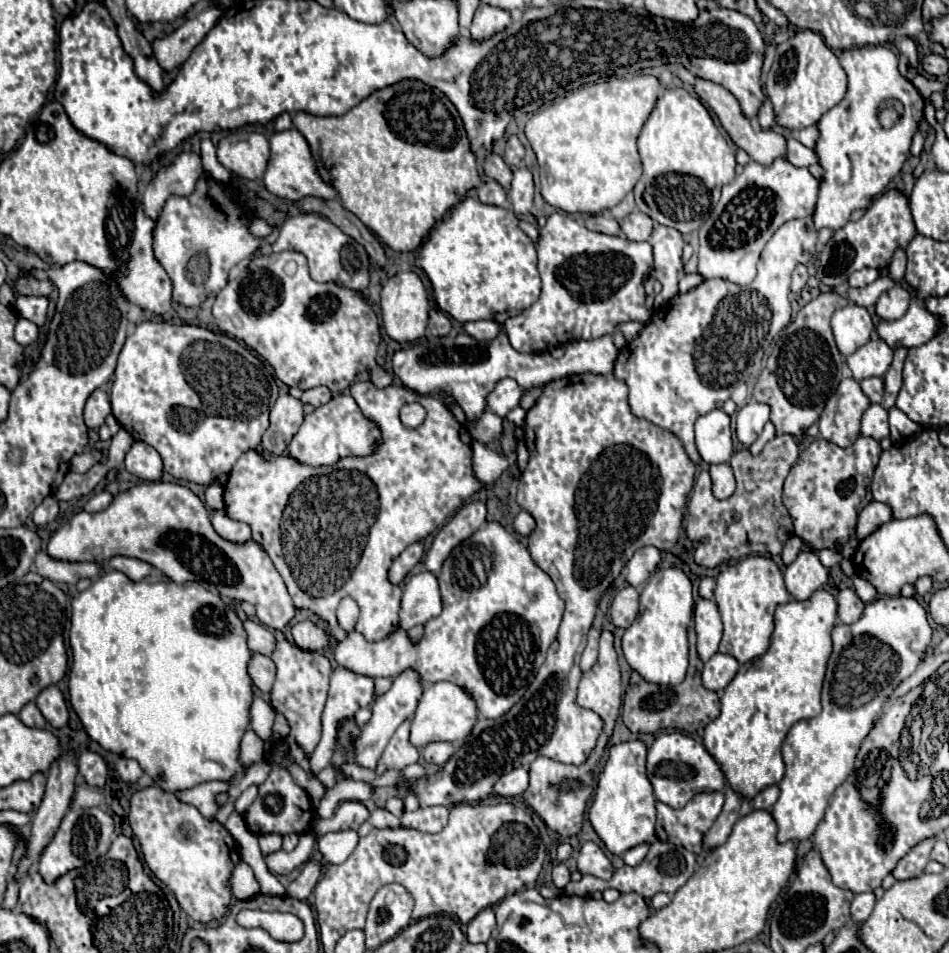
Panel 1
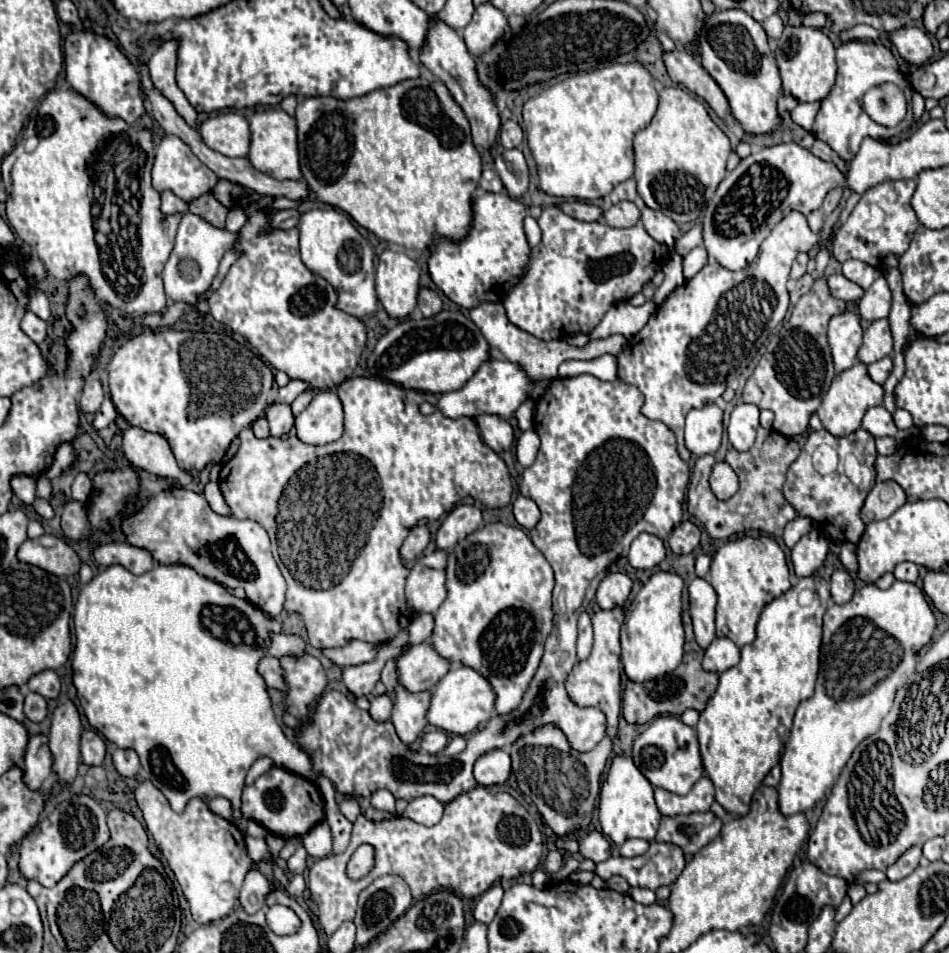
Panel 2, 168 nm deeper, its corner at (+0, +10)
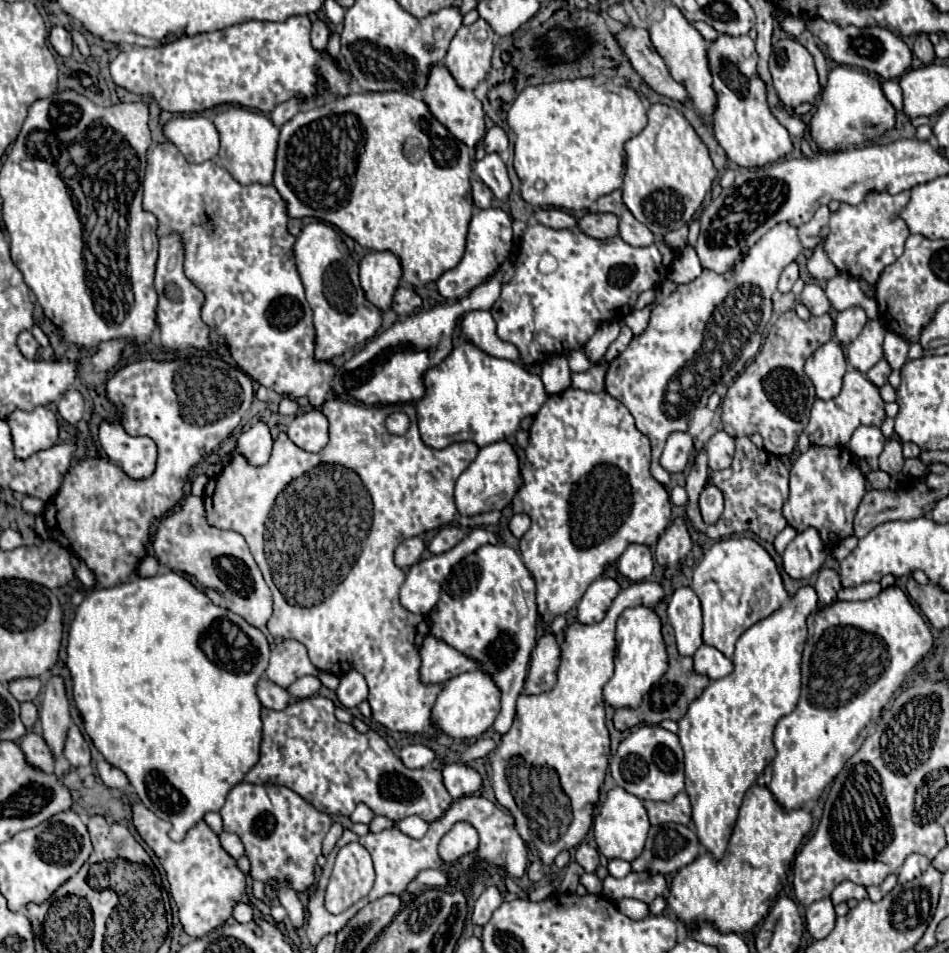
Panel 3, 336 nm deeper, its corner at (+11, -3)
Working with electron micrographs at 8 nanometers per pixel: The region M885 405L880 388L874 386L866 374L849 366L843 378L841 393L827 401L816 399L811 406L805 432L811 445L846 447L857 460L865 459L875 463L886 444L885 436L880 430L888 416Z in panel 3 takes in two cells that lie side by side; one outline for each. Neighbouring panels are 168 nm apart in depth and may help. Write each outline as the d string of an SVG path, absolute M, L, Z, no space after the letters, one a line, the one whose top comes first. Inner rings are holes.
M848 367L842 382L841 393L831 400L816 399L811 406L806 433L811 445L827 447L846 447L851 441L853 433L859 426L875 426L880 428L886 420L888 412L886 402L880 393L880 388L869 381L866 374Z
M859 426L846 448L857 460L865 459L865 461L875 463L881 452L883 452L885 444L886 439L880 428Z

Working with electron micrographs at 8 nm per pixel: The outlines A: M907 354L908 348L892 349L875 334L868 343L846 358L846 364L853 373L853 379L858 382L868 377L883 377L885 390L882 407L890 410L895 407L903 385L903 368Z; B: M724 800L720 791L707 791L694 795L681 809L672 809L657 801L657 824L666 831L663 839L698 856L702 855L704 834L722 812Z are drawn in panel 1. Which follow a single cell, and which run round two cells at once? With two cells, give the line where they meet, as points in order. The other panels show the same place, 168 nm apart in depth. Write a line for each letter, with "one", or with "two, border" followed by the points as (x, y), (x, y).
A: two, border (893, 349), (891, 363), (883, 376)
B: one

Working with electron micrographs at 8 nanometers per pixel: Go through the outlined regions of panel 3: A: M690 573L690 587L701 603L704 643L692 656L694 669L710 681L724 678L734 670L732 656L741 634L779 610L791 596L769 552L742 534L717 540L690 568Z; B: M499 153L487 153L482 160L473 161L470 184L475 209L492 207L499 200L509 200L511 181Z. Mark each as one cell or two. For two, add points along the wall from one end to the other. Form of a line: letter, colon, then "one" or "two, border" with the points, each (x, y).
A: two, border (704, 643), (716, 647), (731, 659)
B: two, border (473, 176), (477, 176), (490, 189), (495, 201)

